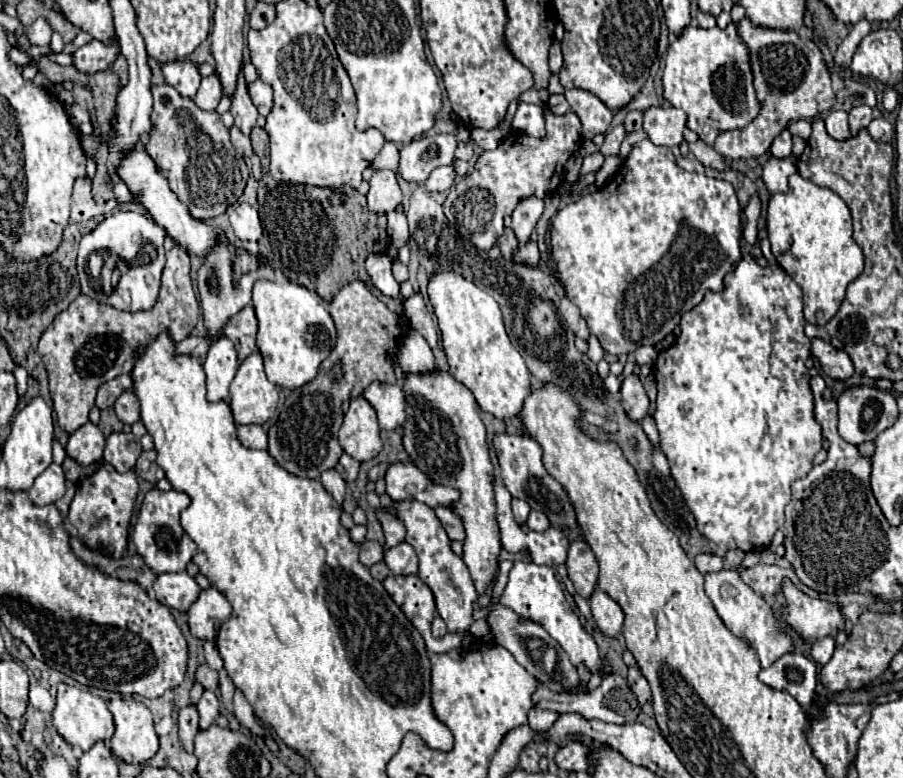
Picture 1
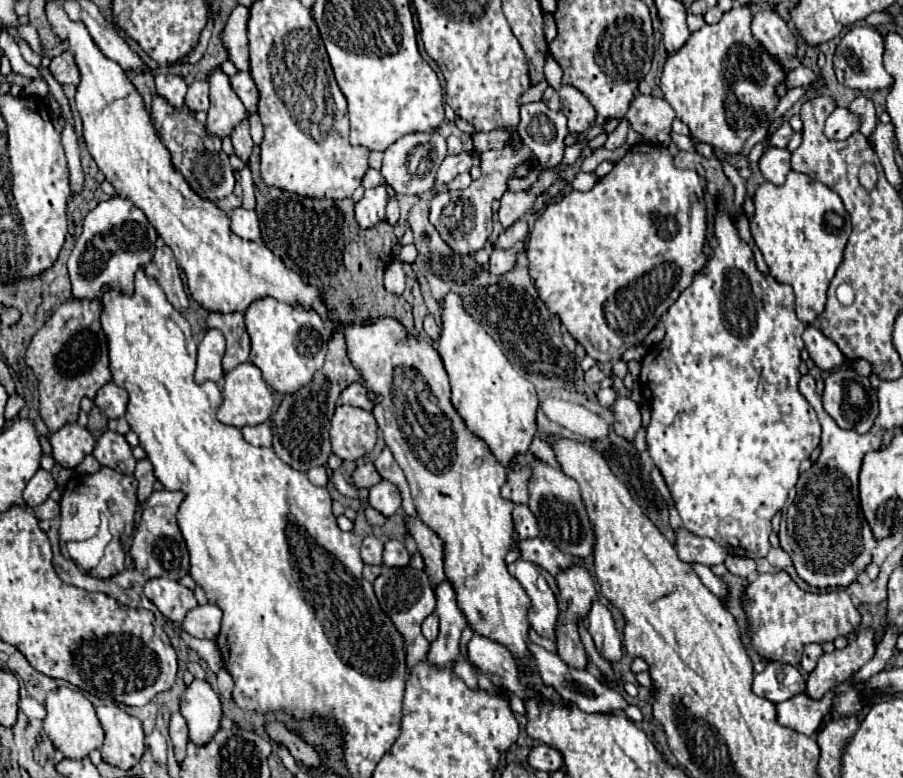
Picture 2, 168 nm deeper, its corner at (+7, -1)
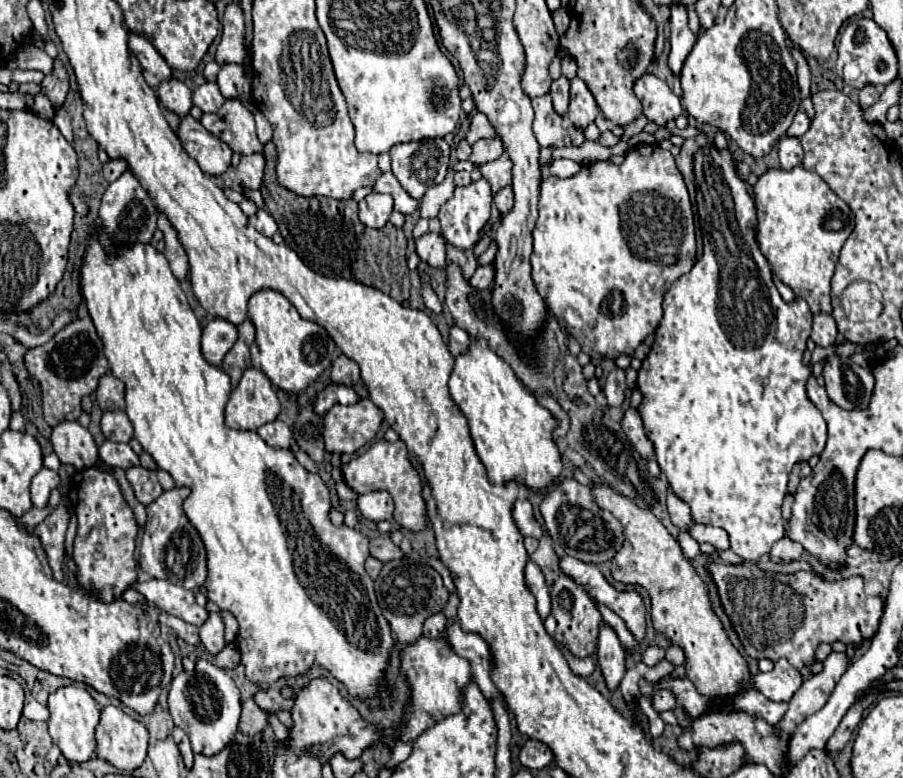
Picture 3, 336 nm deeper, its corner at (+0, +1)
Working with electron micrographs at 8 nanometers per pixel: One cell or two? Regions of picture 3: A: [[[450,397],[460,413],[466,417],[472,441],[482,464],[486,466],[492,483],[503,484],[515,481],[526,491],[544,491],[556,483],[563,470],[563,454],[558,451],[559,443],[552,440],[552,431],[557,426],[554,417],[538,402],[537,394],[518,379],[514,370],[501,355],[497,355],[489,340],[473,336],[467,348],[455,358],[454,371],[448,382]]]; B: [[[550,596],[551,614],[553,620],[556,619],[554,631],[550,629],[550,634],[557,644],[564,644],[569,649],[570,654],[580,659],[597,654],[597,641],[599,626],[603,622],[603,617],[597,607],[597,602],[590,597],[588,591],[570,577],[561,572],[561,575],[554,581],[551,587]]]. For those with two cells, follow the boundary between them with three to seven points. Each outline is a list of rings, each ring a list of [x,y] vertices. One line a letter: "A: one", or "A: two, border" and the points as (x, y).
A: one
B: one

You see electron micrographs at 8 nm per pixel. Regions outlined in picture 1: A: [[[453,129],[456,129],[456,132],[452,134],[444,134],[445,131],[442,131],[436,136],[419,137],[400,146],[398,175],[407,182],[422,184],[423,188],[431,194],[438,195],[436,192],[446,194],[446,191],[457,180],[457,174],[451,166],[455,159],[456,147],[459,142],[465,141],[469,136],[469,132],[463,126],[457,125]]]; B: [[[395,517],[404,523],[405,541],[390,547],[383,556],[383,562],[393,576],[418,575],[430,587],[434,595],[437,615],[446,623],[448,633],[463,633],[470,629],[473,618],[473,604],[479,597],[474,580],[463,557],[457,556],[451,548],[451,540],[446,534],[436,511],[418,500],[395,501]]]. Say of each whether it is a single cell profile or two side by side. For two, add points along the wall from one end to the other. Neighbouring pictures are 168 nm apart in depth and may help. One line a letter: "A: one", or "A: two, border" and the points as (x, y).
A: two, border (450, 165), (438, 166), (422, 184)
B: two, border (405, 540), (417, 555), (417, 574)

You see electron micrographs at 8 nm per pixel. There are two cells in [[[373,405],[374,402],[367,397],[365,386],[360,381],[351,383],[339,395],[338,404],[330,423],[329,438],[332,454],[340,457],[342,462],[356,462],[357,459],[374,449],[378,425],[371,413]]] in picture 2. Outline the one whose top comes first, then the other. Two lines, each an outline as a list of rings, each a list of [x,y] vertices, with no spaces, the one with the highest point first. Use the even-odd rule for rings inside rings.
[[[356,381],[356,383],[351,383],[346,389],[343,389],[343,392],[339,395],[337,405],[359,407],[371,412],[374,402],[370,400],[370,397],[367,397],[367,392],[363,382]]]
[[[337,405],[329,428],[332,454],[342,462],[356,462],[374,449],[377,430],[377,422],[370,411]]]

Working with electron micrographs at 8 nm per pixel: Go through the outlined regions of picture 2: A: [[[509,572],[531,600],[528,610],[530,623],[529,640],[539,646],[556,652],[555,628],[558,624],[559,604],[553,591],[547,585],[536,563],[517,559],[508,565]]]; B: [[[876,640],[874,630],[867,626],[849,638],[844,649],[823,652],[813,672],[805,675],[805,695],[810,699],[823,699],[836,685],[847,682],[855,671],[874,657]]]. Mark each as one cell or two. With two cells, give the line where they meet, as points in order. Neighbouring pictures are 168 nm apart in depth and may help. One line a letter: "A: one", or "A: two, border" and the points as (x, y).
A: two, border (530, 628), (540, 636), (546, 636), (553, 640)
B: one

